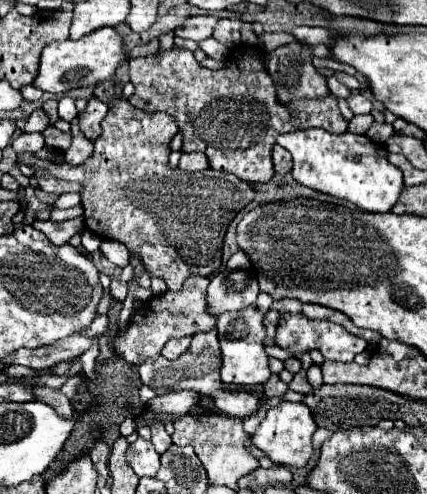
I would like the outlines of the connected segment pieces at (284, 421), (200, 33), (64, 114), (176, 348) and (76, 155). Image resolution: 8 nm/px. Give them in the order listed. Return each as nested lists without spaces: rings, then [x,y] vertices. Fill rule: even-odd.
[[[282,401],[280,405],[272,407],[258,429],[252,435],[252,443],[262,449],[274,463],[290,465],[290,467],[304,467],[308,459],[312,457],[312,433],[316,431],[314,417],[310,415],[310,409],[304,407],[304,403],[290,403]]]
[[[198,15],[198,17],[190,17],[182,27],[176,29],[178,37],[184,39],[192,39],[192,41],[204,41],[208,37],[212,37],[212,29],[220,19],[214,15]]]
[[[62,97],[60,101],[70,101],[70,103],[60,103],[60,105],[58,105],[58,115],[60,115],[60,119],[70,123],[70,121],[78,115],[76,105],[74,105],[74,99],[70,99],[70,97]]]
[[[182,337],[182,339],[170,339],[166,345],[164,345],[164,349],[162,349],[162,355],[166,357],[166,359],[176,359],[176,357],[180,357],[186,349],[190,347],[190,337]]]
[[[76,119],[72,121],[72,143],[64,151],[64,161],[70,165],[82,165],[94,151],[94,143],[82,135]]]

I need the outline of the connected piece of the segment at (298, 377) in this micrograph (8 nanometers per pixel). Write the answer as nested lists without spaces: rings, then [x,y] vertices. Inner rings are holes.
[[[304,369],[302,371],[298,371],[296,375],[294,375],[294,379],[292,379],[292,383],[288,385],[292,391],[298,391],[298,393],[310,393],[312,391],[312,385],[308,383],[308,379],[306,379],[306,373],[304,373]]]

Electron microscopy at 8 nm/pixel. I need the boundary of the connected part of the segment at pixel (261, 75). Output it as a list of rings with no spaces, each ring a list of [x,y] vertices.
[[[234,47],[226,59],[226,69],[222,71],[202,67],[192,51],[184,49],[168,49],[130,59],[134,95],[128,101],[148,113],[164,111],[172,115],[184,135],[184,153],[202,151],[212,169],[234,173],[246,183],[266,183],[274,175],[272,147],[280,133],[310,127],[346,133],[348,121],[342,117],[336,97],[280,103],[272,77],[260,63],[260,53],[262,49],[258,47]]]

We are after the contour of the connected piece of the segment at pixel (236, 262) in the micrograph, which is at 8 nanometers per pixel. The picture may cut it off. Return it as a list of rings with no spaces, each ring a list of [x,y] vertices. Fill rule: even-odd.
[[[234,253],[224,271],[212,275],[208,285],[208,311],[220,315],[226,311],[240,311],[258,299],[258,279],[246,255]]]

